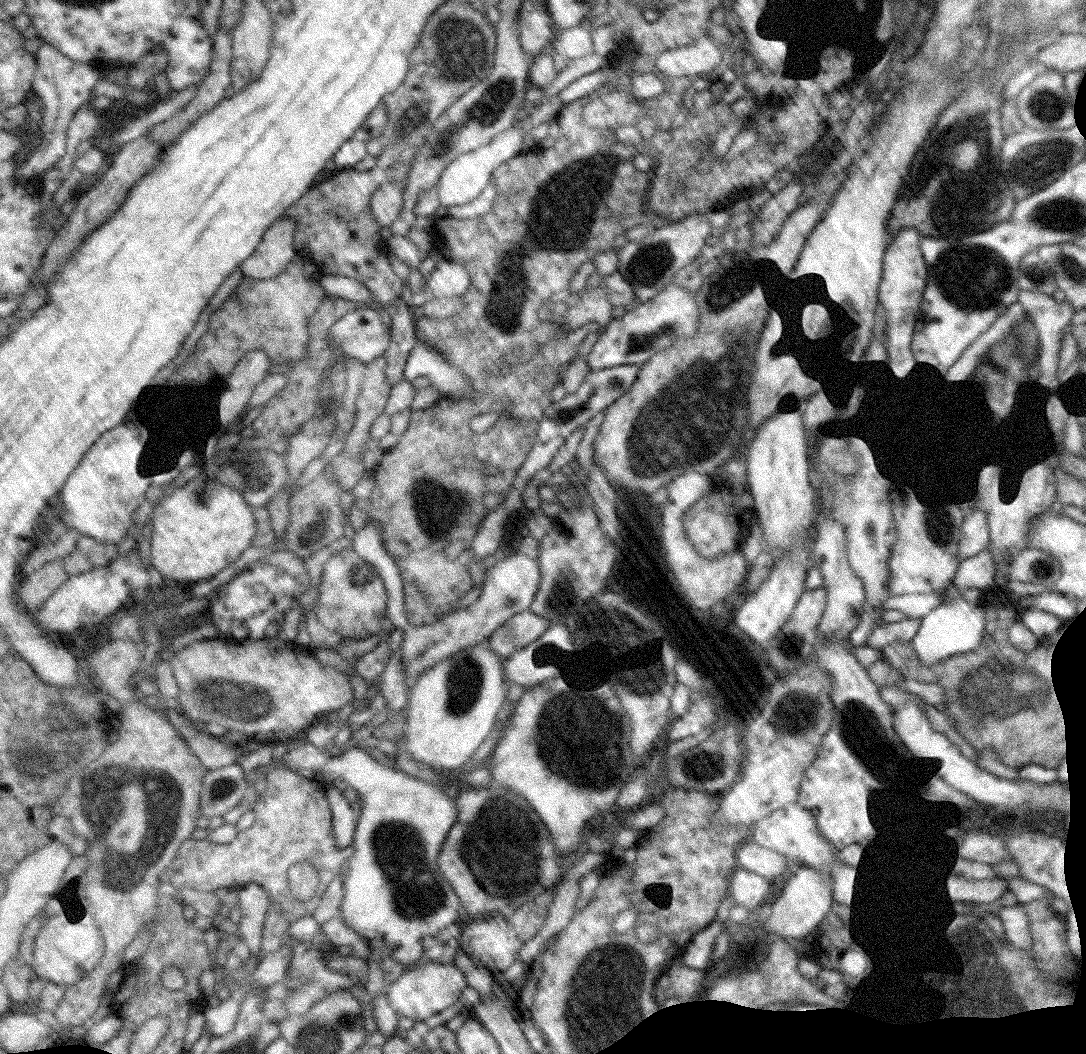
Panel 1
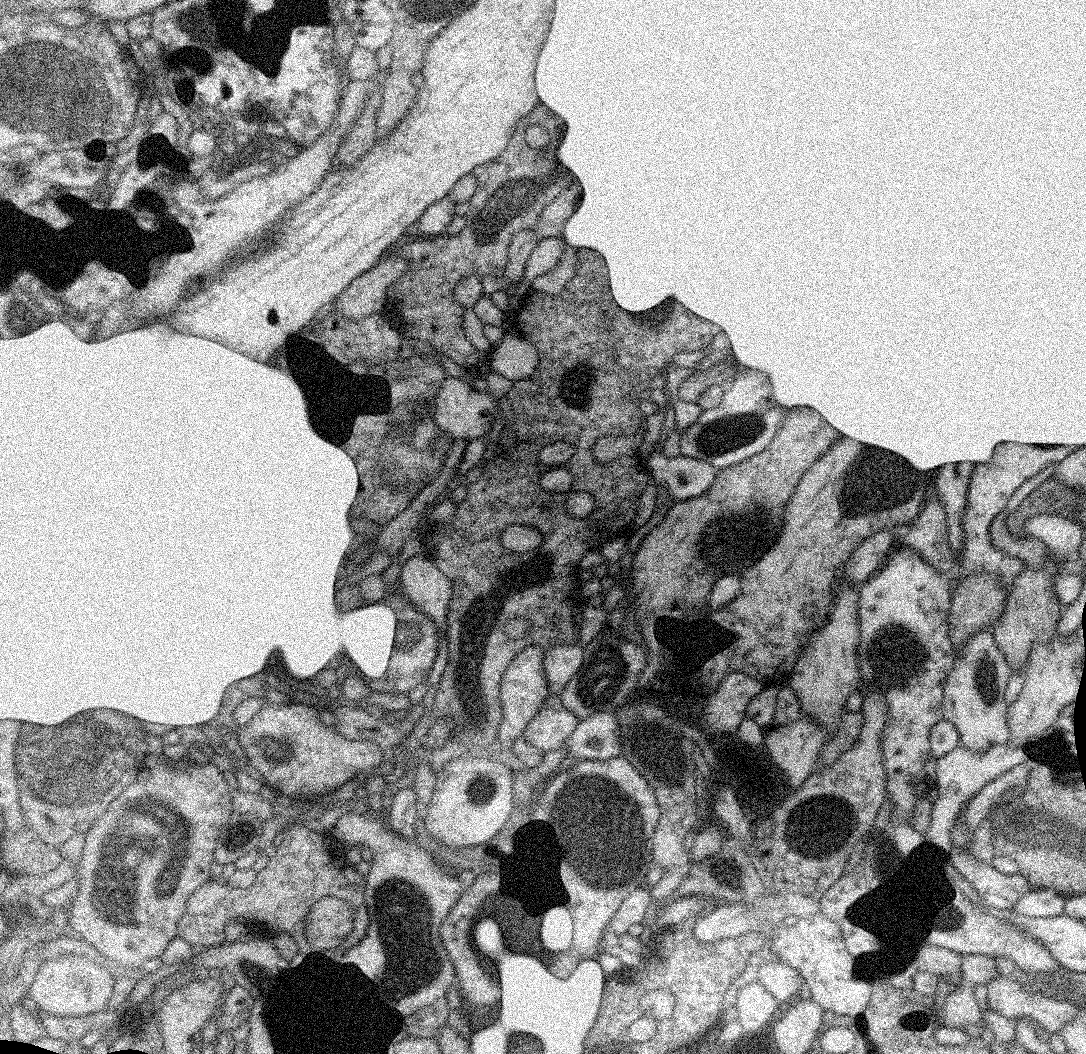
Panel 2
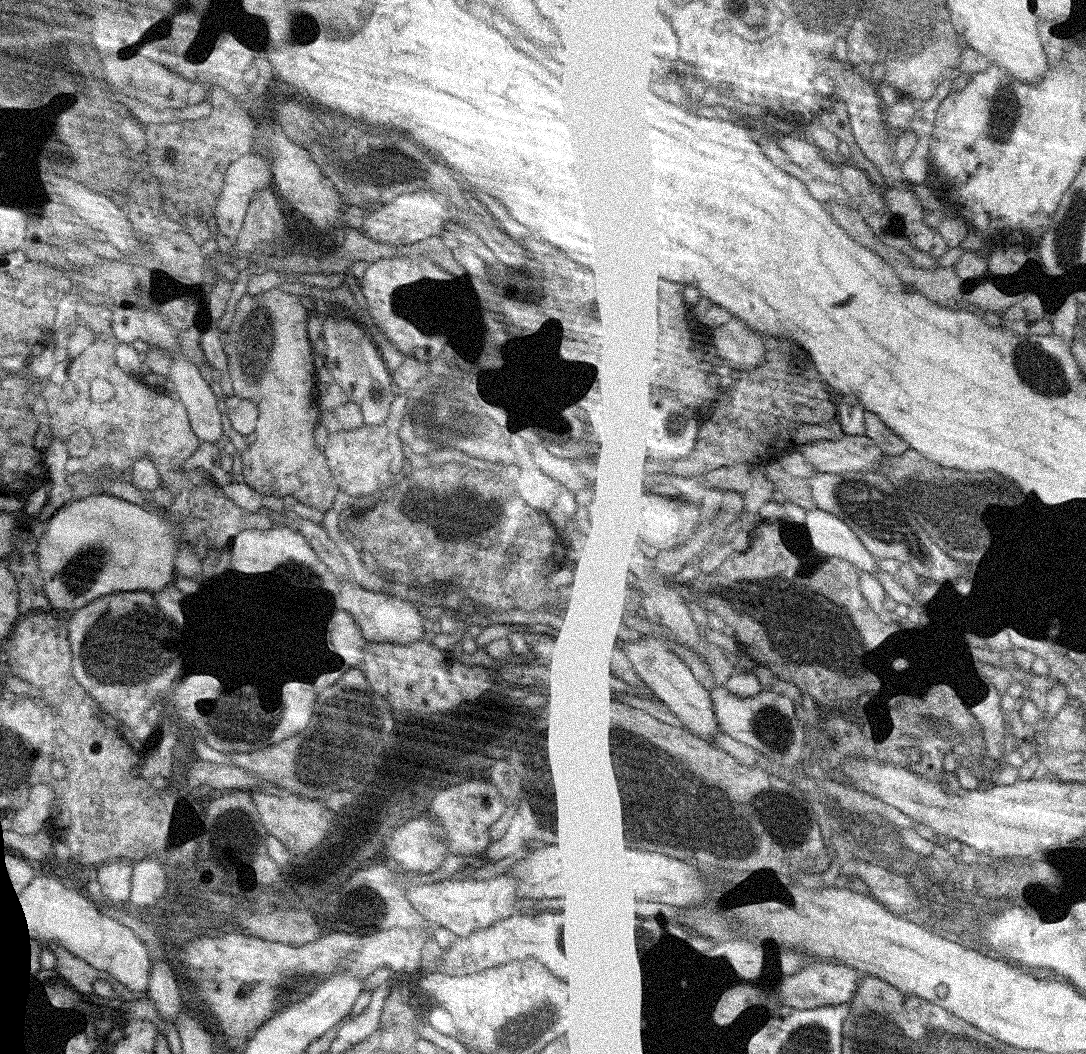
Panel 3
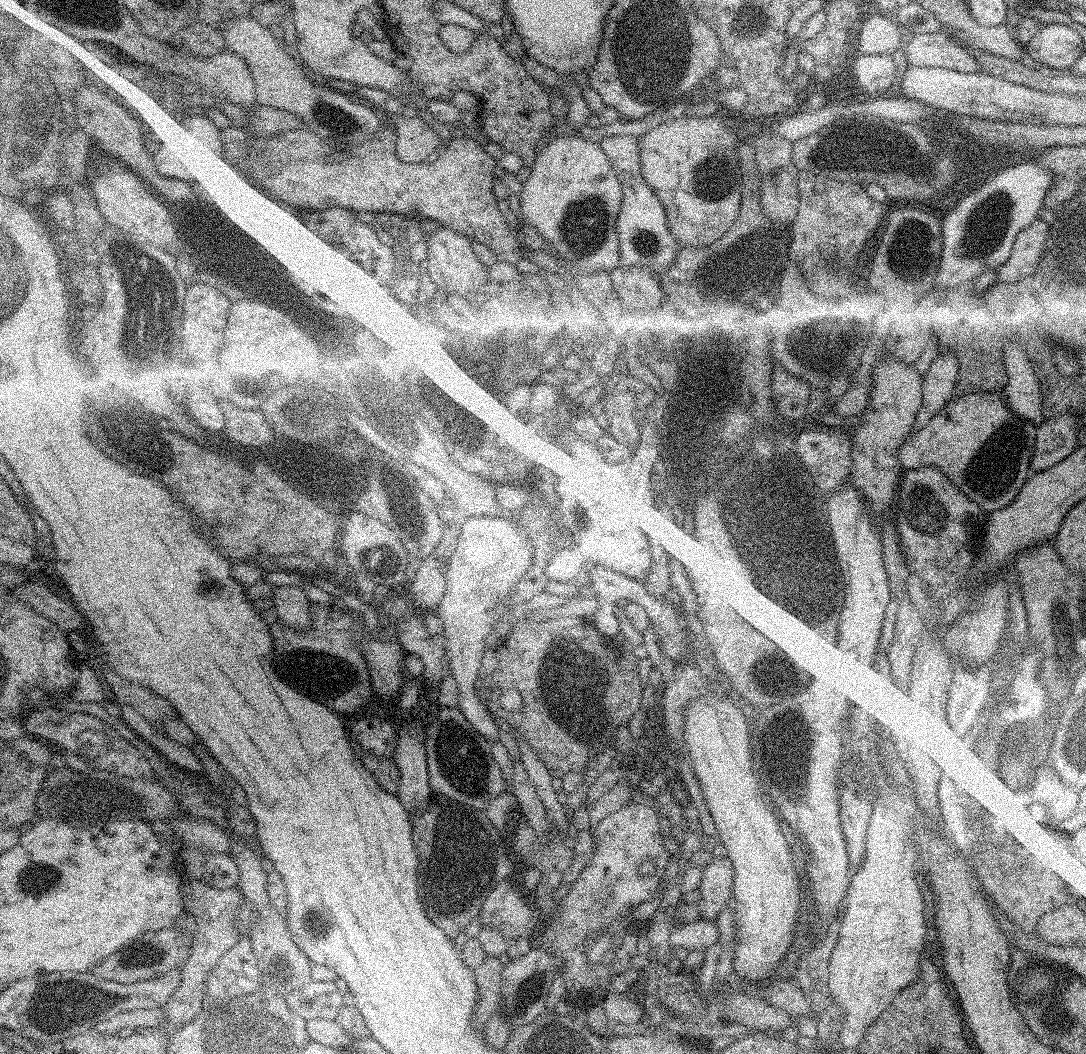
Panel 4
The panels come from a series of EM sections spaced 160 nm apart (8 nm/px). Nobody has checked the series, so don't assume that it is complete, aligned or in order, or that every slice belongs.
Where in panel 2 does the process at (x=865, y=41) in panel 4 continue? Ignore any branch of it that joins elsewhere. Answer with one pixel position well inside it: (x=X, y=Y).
(x=755, y=1007)

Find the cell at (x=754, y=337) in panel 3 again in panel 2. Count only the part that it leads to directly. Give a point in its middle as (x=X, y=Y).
(x=367, y=295)

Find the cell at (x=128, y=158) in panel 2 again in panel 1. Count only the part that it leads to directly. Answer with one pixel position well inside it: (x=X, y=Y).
(x=64, y=85)

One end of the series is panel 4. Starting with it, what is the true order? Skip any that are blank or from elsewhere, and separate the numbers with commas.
4, 3, 1, 2

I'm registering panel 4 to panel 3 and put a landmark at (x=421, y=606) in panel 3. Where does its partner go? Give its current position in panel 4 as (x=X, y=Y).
(x=586, y=342)

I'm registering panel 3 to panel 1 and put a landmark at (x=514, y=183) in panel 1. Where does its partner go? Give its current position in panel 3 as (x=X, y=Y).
(x=836, y=588)

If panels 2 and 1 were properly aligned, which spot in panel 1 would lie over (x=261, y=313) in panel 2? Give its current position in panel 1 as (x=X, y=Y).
(x=181, y=271)

